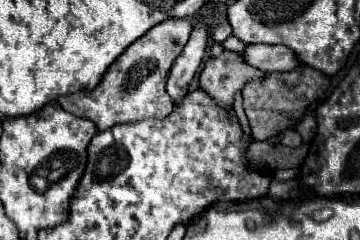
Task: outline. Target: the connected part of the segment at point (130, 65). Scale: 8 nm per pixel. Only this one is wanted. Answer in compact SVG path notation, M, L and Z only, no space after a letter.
M167 19L147 31L137 43L125 49L117 61L109 67L101 83L89 93L73 93L59 99L59 105L83 119L89 119L97 125L99 131L105 131L119 123L137 123L143 119L165 119L171 113L171 101L165 91L169 69L175 59L183 53L183 47L189 39L191 21L189 19Z

